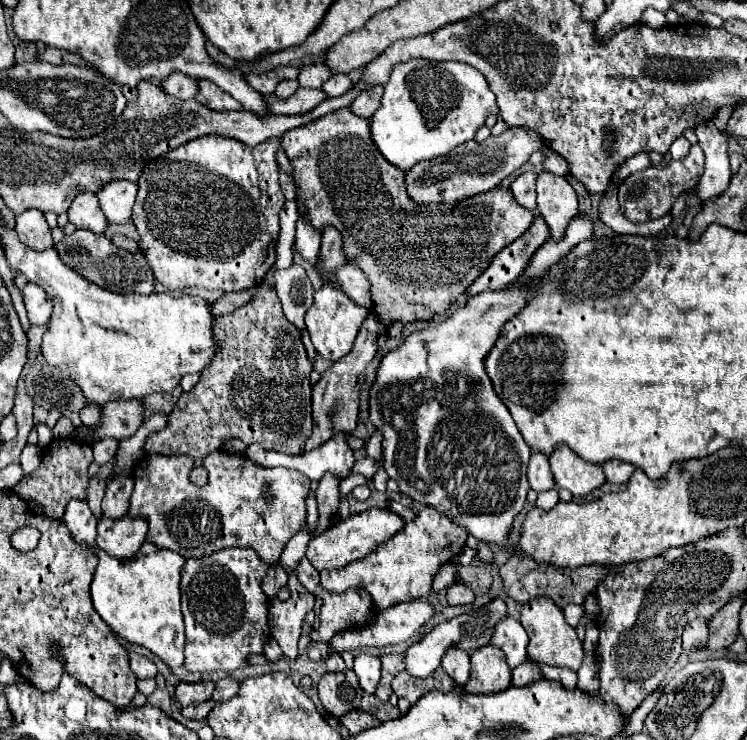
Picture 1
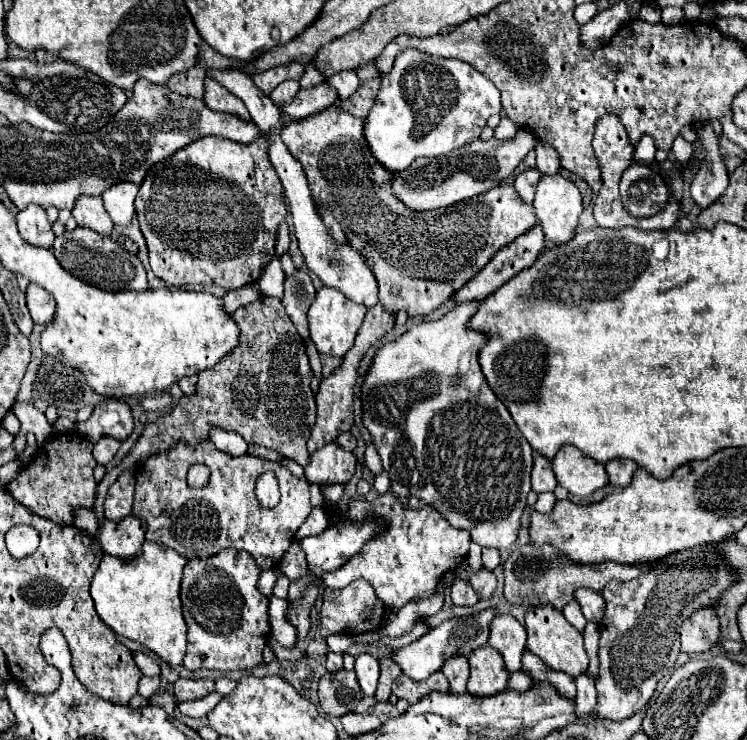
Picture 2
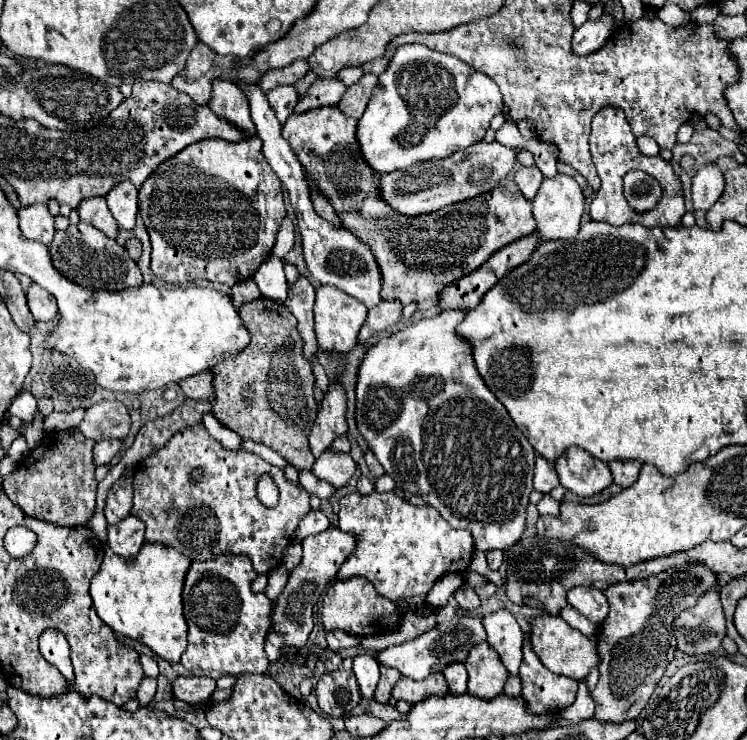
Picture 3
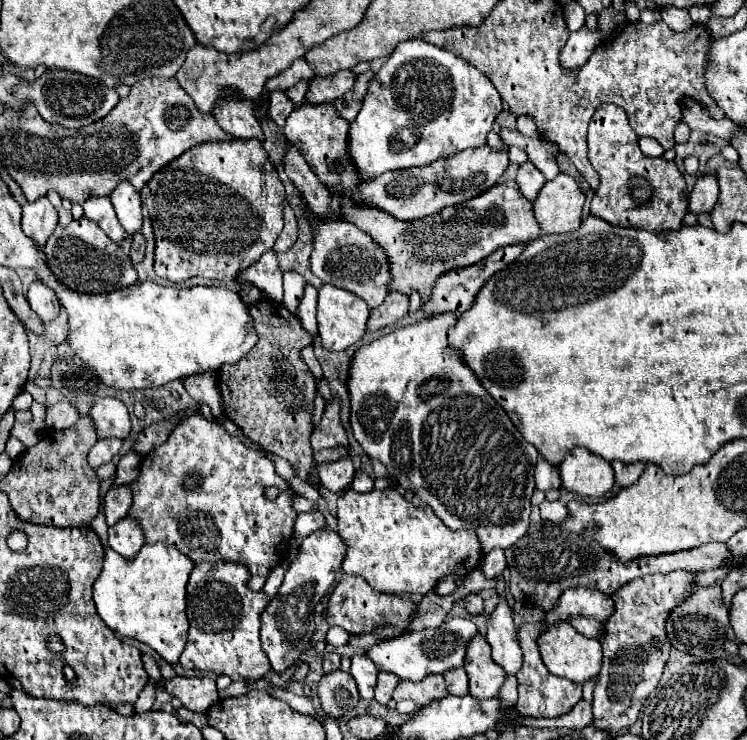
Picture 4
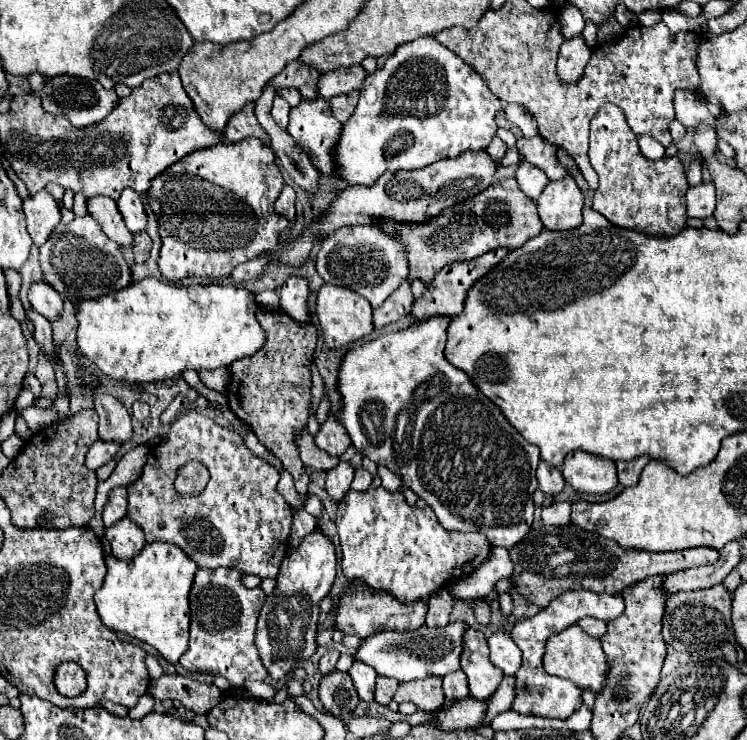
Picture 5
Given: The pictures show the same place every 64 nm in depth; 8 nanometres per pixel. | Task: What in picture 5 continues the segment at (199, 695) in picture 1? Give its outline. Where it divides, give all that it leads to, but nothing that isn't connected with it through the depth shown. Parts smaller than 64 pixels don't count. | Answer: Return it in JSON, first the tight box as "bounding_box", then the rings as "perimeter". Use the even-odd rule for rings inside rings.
{"bounding_box":[148,674,222,714],"perimeter":[[[162,674],[158,680],[152,680],[148,694],[158,700],[178,700],[184,708],[188,708],[196,714],[208,714],[222,700],[222,692],[214,684],[200,684],[200,682],[180,676],[180,674]]]}

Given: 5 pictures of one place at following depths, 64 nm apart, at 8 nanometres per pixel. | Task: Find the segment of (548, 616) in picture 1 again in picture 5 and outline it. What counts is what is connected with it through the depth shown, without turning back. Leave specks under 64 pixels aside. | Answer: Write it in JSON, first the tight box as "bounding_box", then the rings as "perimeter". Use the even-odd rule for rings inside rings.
{"bounding_box":[544,624,608,694],"perimeter":[[[574,624],[570,628],[566,628],[564,632],[548,638],[546,654],[544,654],[544,670],[548,674],[572,680],[582,690],[592,690],[594,694],[598,694],[600,688],[604,686],[604,680],[608,674],[608,660],[600,646],[600,640],[584,634],[582,628],[578,624]]]}

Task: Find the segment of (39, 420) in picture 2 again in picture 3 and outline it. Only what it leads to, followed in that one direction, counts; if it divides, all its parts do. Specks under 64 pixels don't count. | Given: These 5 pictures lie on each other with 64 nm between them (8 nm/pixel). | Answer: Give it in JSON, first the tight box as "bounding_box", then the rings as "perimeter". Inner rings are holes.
{"bounding_box":[10,392,38,424],"perimeter":[[[20,392],[20,394],[14,398],[12,406],[10,406],[10,414],[12,414],[12,416],[20,416],[20,418],[22,418],[22,424],[30,424],[36,410],[38,410],[36,398],[34,398],[30,392]]]}

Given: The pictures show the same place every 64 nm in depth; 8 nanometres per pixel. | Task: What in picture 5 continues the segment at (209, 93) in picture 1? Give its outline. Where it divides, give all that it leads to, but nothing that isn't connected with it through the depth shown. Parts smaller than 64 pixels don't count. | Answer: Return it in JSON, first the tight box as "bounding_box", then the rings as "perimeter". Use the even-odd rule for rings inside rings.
{"bounding_box":[224,104,270,146],"perimeter":[[[246,104],[238,114],[234,114],[234,116],[228,120],[228,126],[226,126],[224,136],[226,136],[228,142],[240,142],[240,140],[244,140],[244,138],[256,136],[256,138],[260,138],[266,146],[270,146],[270,136],[264,132],[264,128],[260,128],[260,122],[256,120],[254,104]]]}

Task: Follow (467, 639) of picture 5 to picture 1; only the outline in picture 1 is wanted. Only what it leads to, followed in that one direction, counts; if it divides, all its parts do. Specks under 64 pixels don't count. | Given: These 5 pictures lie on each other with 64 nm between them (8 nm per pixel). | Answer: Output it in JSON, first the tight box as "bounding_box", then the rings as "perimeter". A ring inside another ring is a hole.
{"bounding_box":[464,646,510,694],"perimeter":[[[486,646],[478,648],[476,652],[470,654],[472,670],[470,670],[470,680],[464,686],[464,692],[470,694],[492,694],[492,692],[502,692],[510,686],[510,668],[504,660],[504,654],[496,646]]]}

